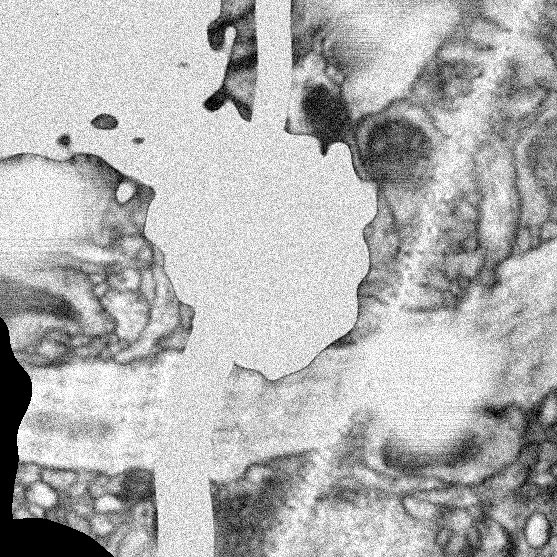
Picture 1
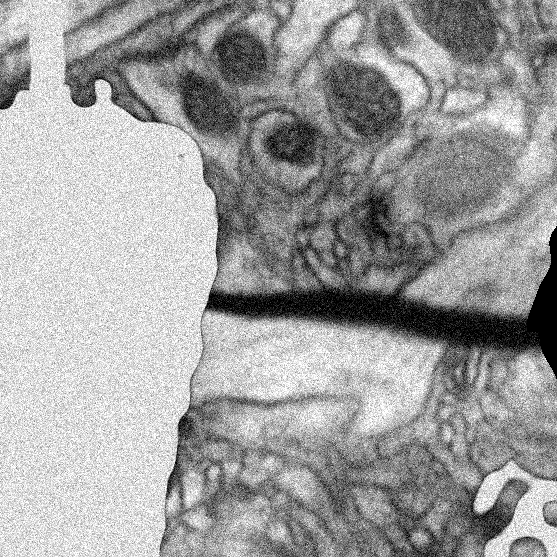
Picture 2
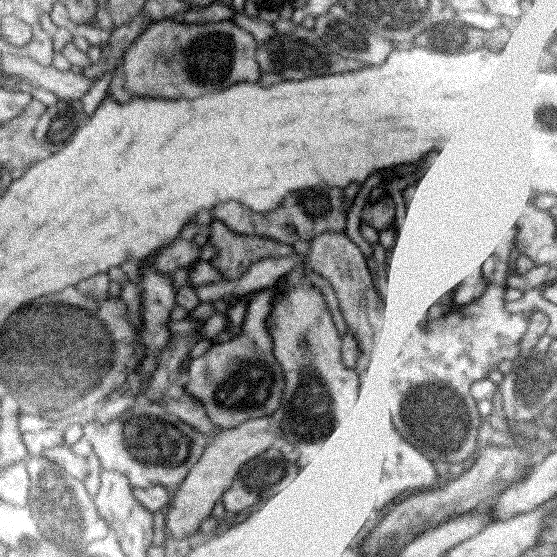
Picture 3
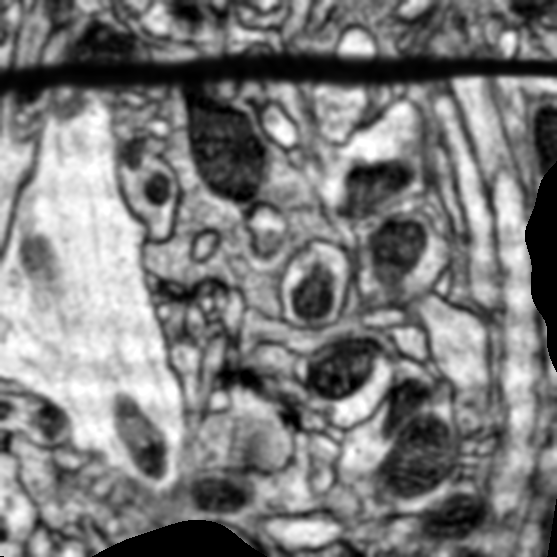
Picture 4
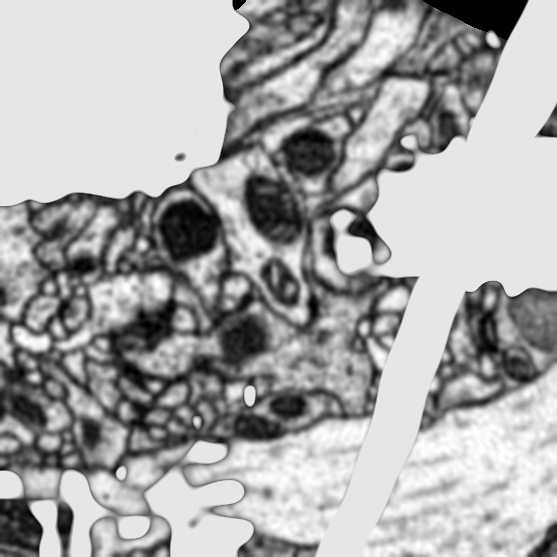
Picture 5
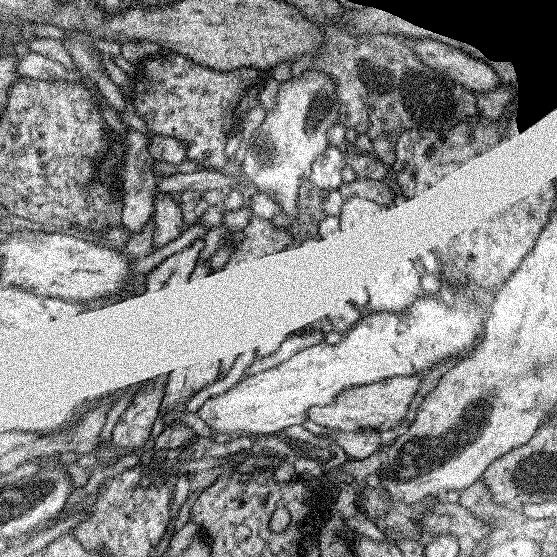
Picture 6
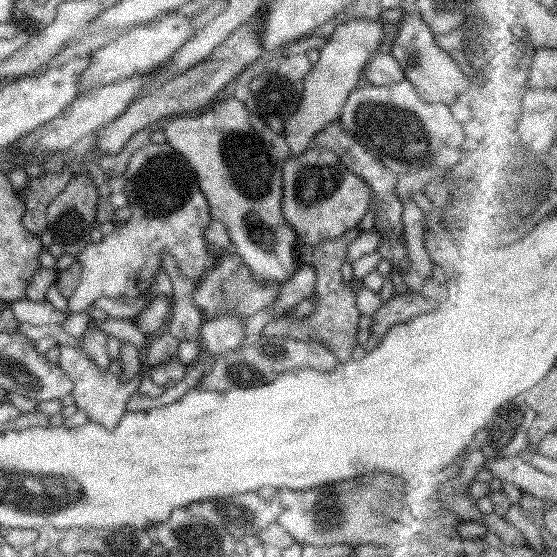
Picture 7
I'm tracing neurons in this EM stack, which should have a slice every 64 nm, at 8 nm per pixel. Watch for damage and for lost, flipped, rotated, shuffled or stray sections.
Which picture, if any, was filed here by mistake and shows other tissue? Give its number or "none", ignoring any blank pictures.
6

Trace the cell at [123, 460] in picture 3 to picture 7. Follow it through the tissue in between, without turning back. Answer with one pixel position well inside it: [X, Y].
[403, 133]

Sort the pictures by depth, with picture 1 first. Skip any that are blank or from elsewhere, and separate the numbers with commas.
1, 3, 7, 5, 2, 4

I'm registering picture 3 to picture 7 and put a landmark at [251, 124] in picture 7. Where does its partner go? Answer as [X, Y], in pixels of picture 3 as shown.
[297, 450]

